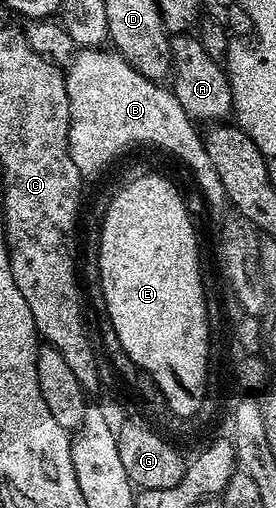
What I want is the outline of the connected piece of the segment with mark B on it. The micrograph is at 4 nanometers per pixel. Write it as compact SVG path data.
M98 47L77 50L66 64L64 80L70 97L70 161L78 165L81 177L88 180L102 174L123 151L145 143L181 159L192 170L205 201L214 210L226 207L226 189L222 189L222 181L218 181L214 165L210 165L201 132L167 86L142 77L115 49Z

